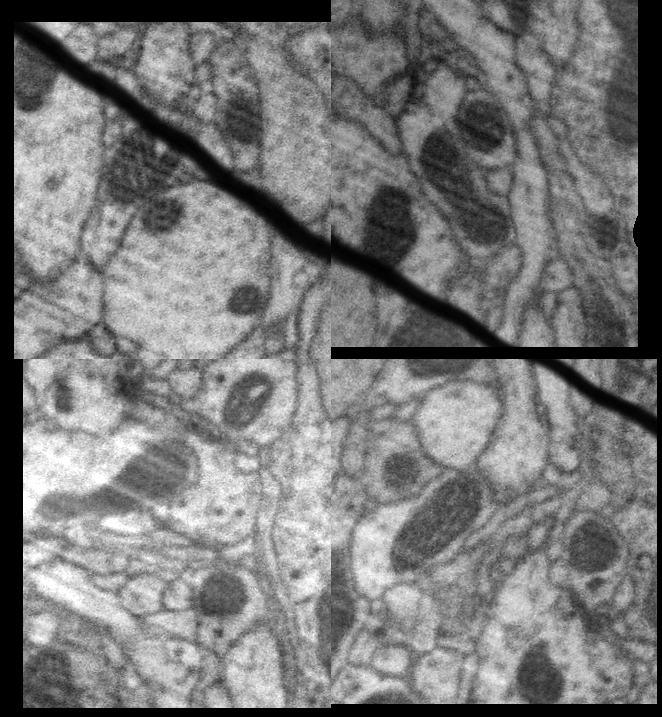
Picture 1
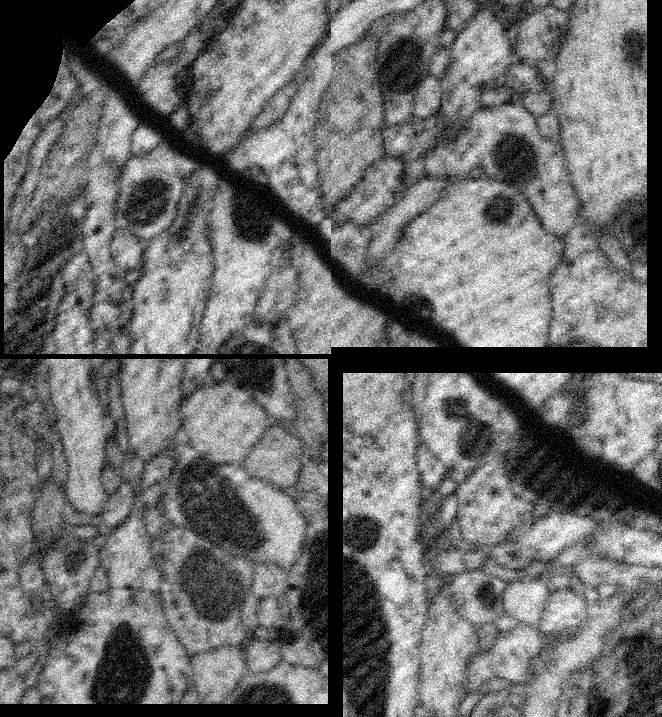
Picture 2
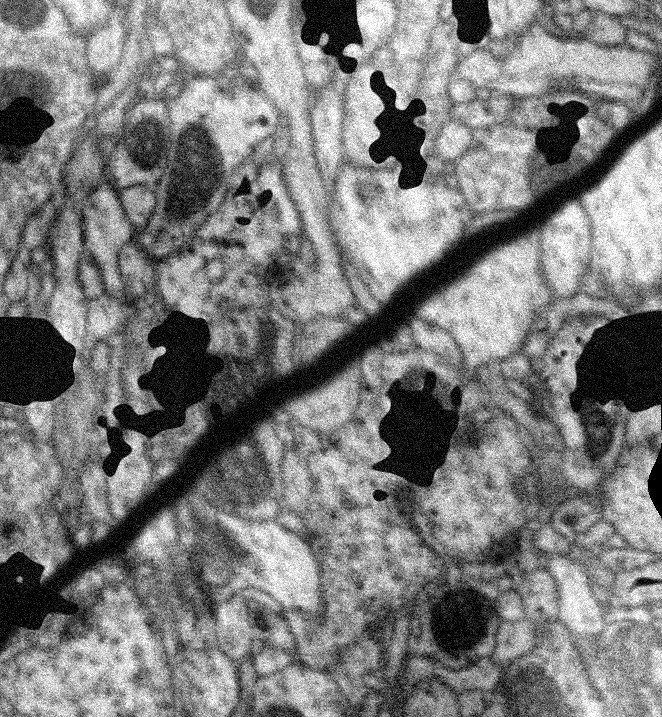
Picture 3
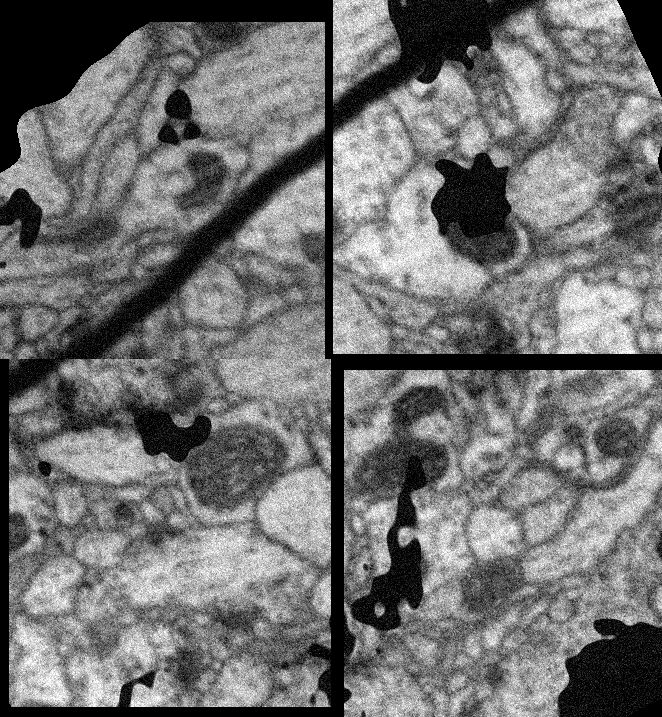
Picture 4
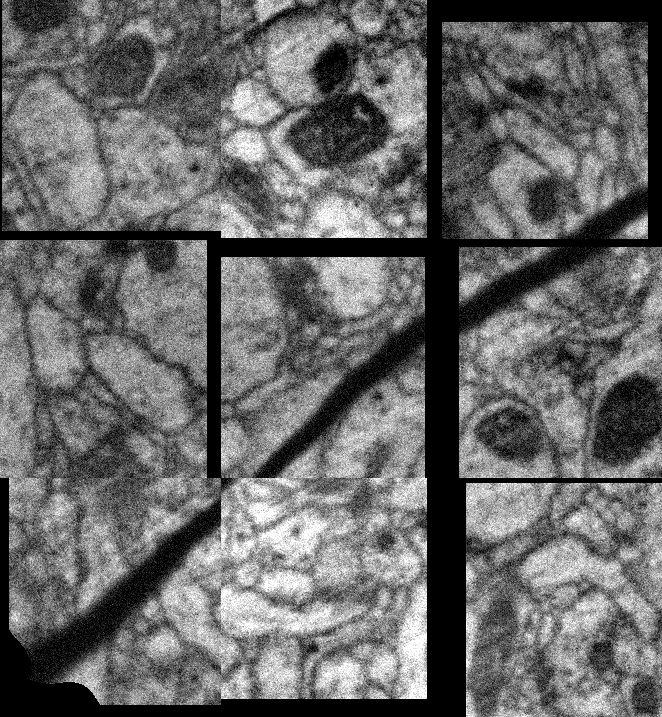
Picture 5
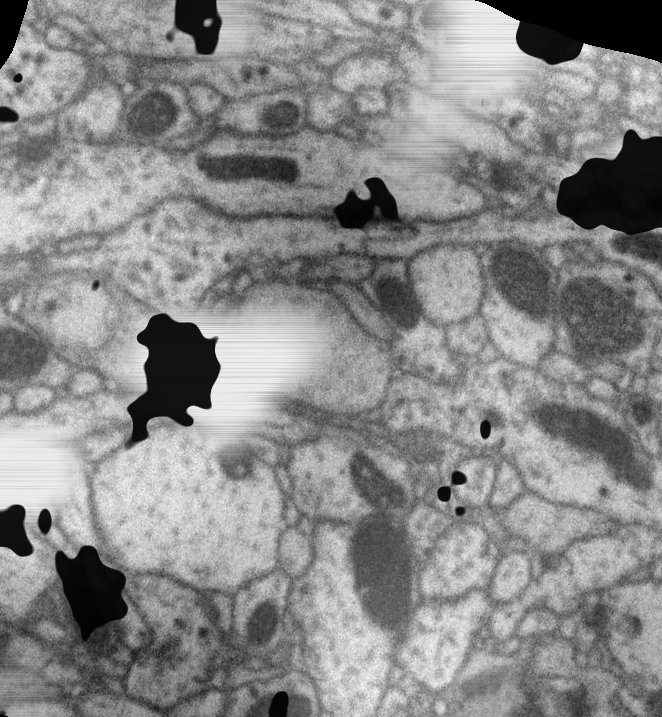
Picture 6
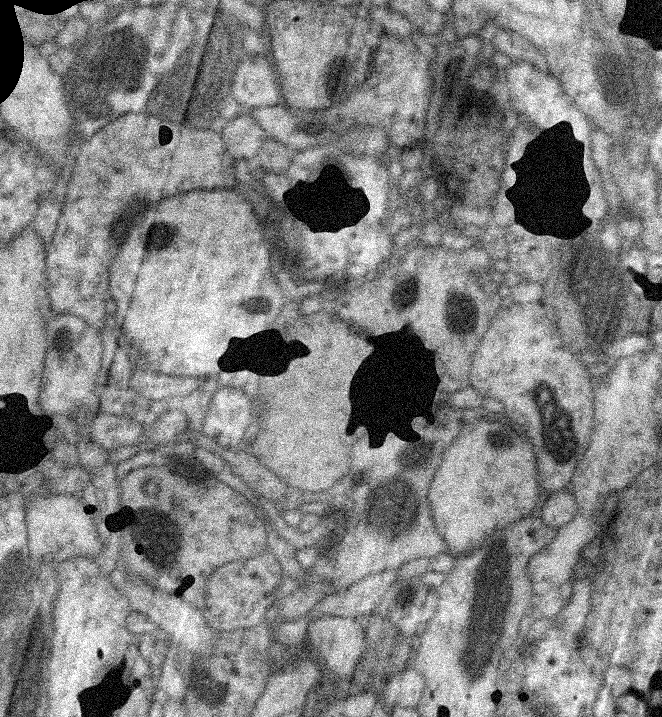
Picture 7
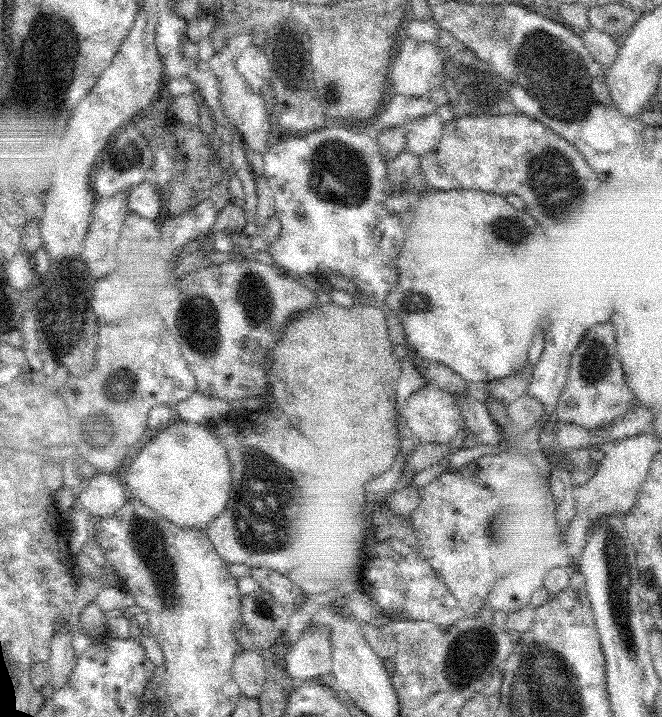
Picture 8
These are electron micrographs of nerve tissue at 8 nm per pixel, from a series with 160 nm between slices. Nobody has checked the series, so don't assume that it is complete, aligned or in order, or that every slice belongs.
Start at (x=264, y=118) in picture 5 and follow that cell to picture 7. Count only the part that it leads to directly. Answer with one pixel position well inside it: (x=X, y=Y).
(x=255, y=84)

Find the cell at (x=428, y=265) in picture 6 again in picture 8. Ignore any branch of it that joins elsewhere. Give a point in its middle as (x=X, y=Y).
(x=183, y=474)

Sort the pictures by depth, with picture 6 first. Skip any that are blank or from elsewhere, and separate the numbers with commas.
6, 2, 1, 3, 4, 8, 7, 5

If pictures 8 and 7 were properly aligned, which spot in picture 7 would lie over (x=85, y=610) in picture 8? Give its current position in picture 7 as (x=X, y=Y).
(x=576, y=610)

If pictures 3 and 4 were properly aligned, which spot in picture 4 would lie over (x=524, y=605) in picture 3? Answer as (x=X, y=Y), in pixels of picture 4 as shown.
(x=27, y=348)

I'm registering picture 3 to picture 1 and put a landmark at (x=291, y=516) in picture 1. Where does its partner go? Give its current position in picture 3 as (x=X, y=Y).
(x=386, y=519)

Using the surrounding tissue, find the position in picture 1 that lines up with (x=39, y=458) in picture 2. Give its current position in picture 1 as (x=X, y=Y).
(x=632, y=446)

